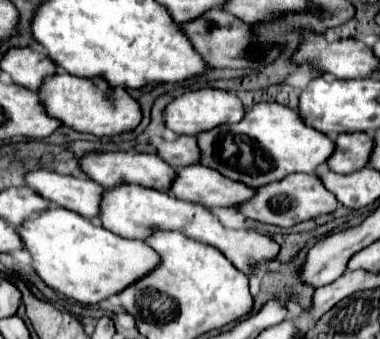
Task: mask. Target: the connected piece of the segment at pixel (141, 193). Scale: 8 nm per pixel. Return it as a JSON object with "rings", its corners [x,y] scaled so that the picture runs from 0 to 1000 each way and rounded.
{"rings":[[[318,546],[308,558],[282,558],[271,575],[266,628],[255,652],[313,699],[366,705],[366,711],[382,711],[403,681],[471,681],[497,705],[571,729],[629,799],[650,811],[666,811],[671,782],[692,770],[703,776],[724,770],[724,758],[734,752],[734,717],[724,717],[713,699],[666,676],[661,681],[597,676],[582,664],[571,634],[561,634],[545,611],[529,611],[524,599],[497,599],[434,563],[387,558],[366,546]]]}

